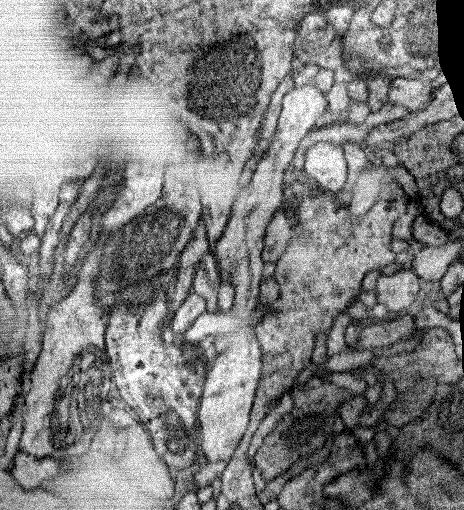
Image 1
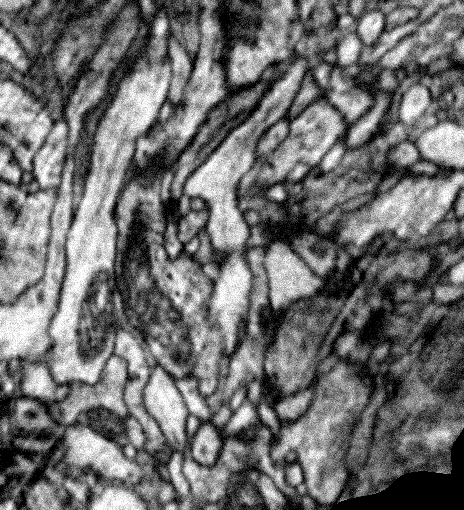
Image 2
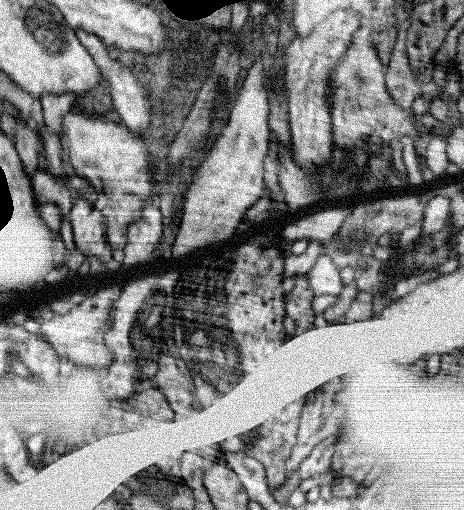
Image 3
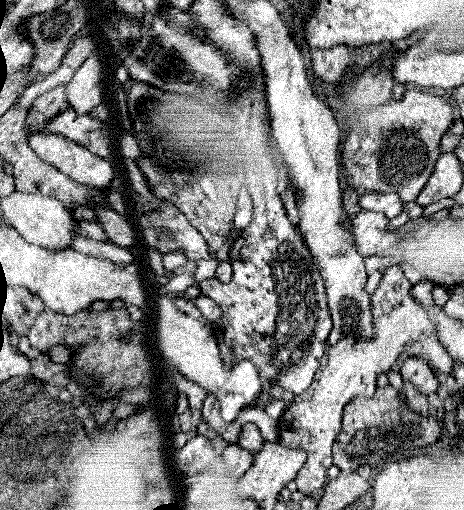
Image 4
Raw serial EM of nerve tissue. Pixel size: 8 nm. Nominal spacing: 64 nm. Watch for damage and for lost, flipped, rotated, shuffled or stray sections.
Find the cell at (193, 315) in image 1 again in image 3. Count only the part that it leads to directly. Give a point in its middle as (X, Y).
(294, 265)

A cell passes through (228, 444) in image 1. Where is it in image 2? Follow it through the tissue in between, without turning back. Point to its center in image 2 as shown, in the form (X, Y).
(215, 180)

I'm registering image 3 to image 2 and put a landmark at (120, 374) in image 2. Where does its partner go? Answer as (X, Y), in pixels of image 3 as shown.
(166, 410)

